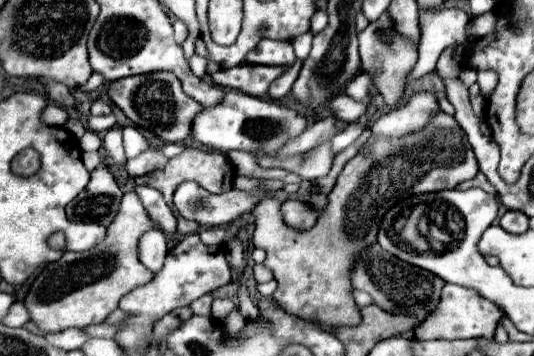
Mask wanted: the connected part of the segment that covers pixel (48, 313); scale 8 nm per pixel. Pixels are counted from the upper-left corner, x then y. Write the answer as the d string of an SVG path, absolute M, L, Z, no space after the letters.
M134 191L124 193L120 211L110 223L108 235L100 245L84 253L66 251L62 259L46 265L34 279L24 297L24 307L30 313L30 321L42 333L60 333L68 327L102 323L118 307L118 301L126 293L152 279L154 273L138 261L136 253L138 239L150 229L154 229L154 223L148 219L140 197Z

